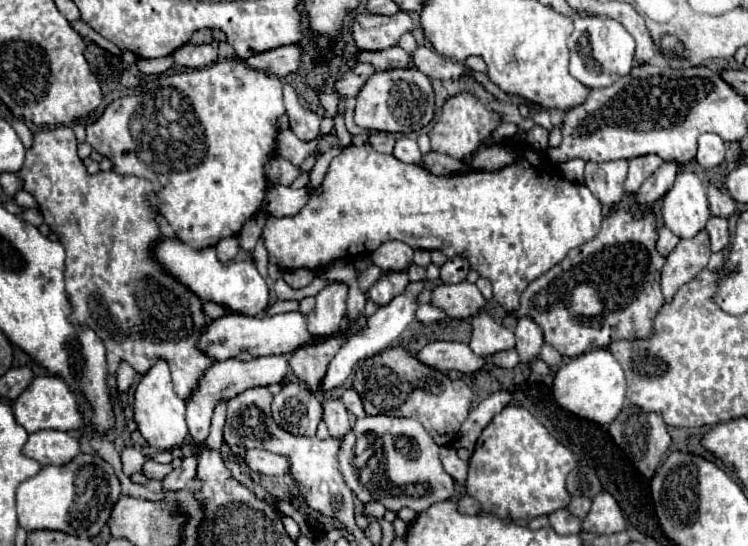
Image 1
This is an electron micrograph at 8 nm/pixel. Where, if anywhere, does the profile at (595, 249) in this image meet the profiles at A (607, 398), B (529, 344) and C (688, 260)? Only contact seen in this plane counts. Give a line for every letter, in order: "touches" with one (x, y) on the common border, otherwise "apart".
A: touches (585, 352)
B: touches (535, 324)
C: touches (660, 280)

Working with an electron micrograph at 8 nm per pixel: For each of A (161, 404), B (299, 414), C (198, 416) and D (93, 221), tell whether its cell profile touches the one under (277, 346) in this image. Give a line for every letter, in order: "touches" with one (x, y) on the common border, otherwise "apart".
A: apart
B: apart
C: touches (271, 354)
D: touches (199, 341)

